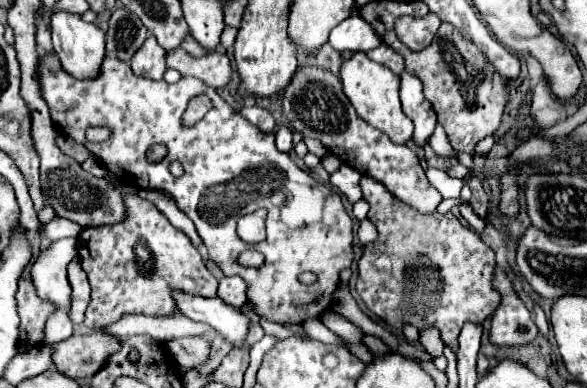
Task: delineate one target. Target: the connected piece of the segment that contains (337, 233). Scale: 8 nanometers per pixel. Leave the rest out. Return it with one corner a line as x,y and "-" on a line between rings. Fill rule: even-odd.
40,51
40,63
38,63
38,83
40,93
44,101
48,103
50,117
58,131
74,139
76,143
82,143
96,159
102,161
102,165
118,177
126,185
136,185
140,189
156,189
162,193
168,193
180,211
184,211
192,223
196,225
198,235
202,237
210,257
214,263
222,269
224,275
240,275
248,285
248,299
254,303
254,311
258,315
264,315
270,321
276,323
302,323
308,317
322,315
332,305
332,293
338,287
338,273
342,269
348,269
352,265
354,253
352,253
352,217
346,213
342,199
336,191
320,185
314,181
306,171
302,171
288,153
282,153
274,145
274,131
266,133
252,125
248,119
244,119
236,109
232,109
214,87
208,87
204,81
196,77
182,77
178,83
170,85
166,81
152,81
144,77
136,77
128,63
116,59
116,57
104,57
102,71
98,79
72,79
62,67
60,59
56,59
54,53
42,53
-
206,93
214,107
206,113
202,121
198,121
192,127
182,125
182,115
186,111
188,101
198,95
-
88,127
108,127
110,137
102,143
92,143
86,139
-
150,145
164,145
168,149
166,157
158,163
150,163
146,157
146,151
-
172,161
182,163
184,175
172,177
168,171
168,165
-
256,209
266,209
266,239
260,243
246,243
236,233
236,221
240,215
252,213
-
244,249
256,249
260,251
266,261
260,269
242,267
236,263
236,257
-
310,271
318,279
312,285
298,283
298,275

